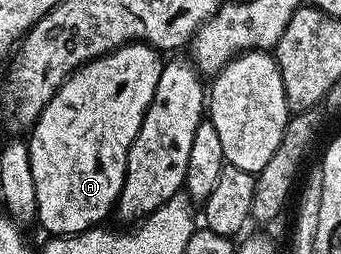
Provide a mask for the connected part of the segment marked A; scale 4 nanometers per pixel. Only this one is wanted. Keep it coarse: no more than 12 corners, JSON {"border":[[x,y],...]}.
{"border":[[135,43],[81,65],[29,130],[37,224],[118,204],[164,64]]}

